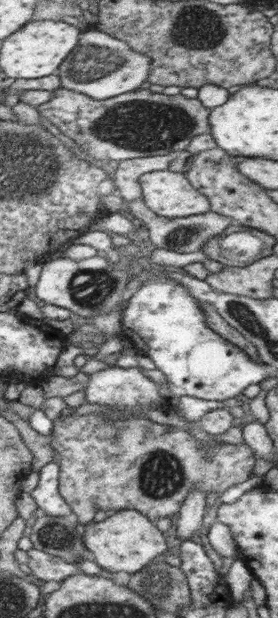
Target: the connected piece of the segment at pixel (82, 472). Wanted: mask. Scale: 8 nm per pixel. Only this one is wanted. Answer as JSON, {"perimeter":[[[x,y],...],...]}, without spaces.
{"perimeter":[[[73,412],[73,415],[59,415],[53,419],[51,446],[59,456],[59,493],[71,505],[79,525],[89,524],[97,509],[105,512],[111,509],[135,509],[153,520],[163,517],[171,519],[191,488],[201,488],[203,493],[212,491],[219,497],[231,485],[245,481],[254,466],[253,457],[249,455],[252,449],[245,443],[219,442],[219,446],[215,443],[213,449],[205,451],[185,430],[157,424],[139,416],[127,416],[123,418],[123,423],[123,429],[117,428],[99,413],[77,415]]]}

